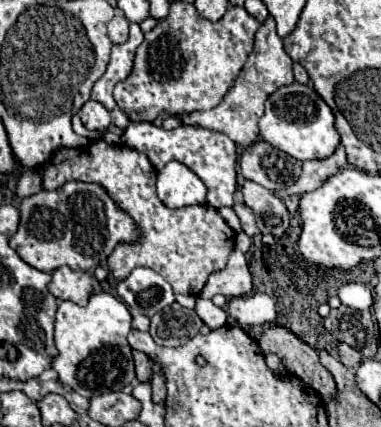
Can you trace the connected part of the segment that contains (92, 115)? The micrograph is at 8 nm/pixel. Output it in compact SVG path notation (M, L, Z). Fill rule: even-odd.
M86 101L78 115L84 127L90 131L106 131L110 127L110 113L98 101Z

